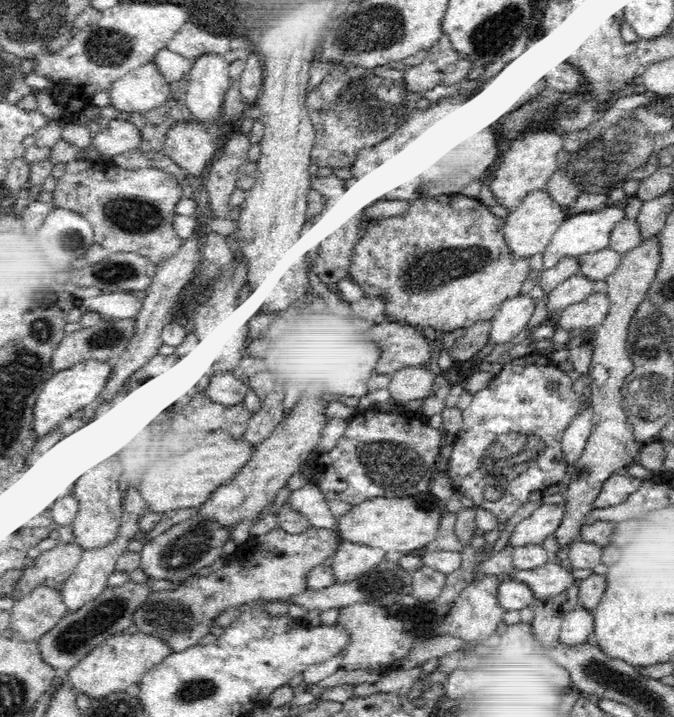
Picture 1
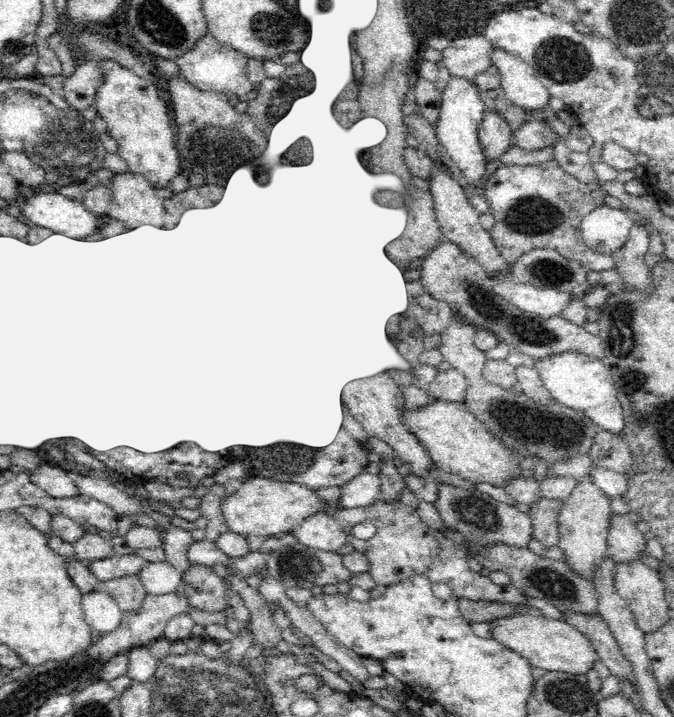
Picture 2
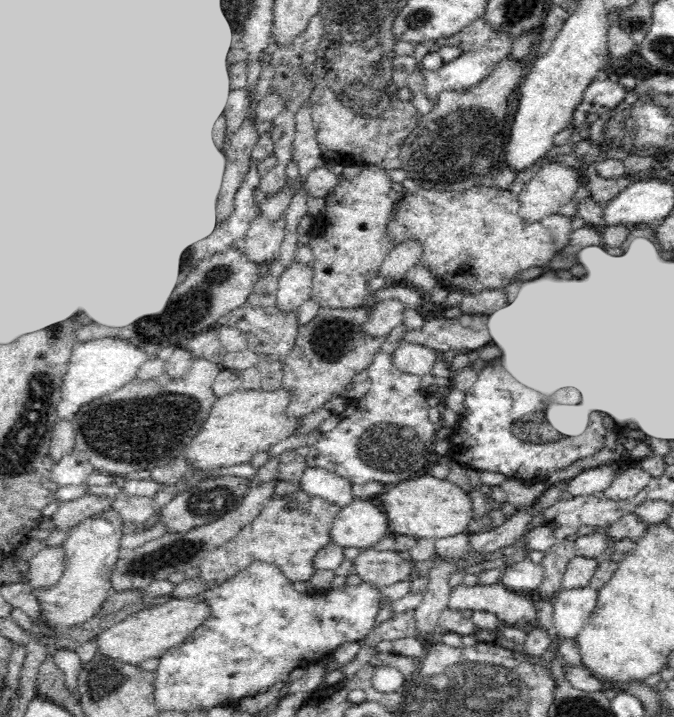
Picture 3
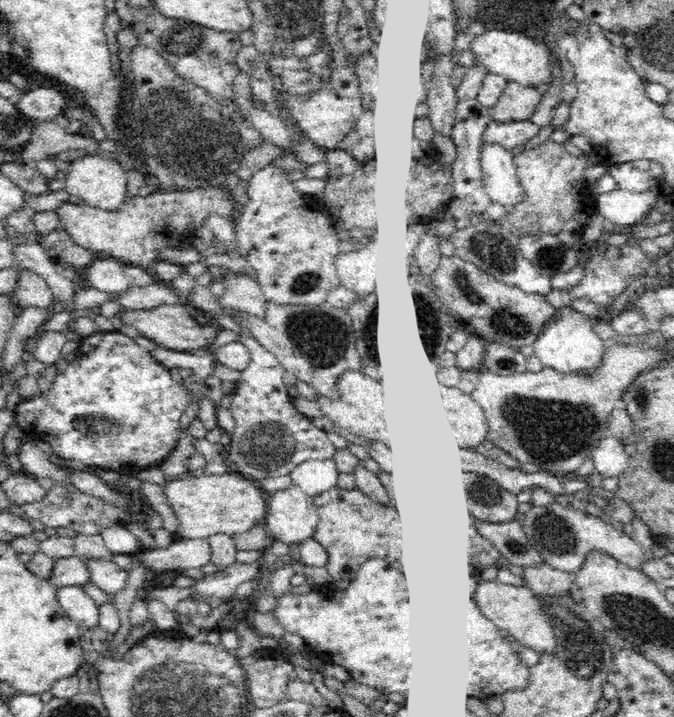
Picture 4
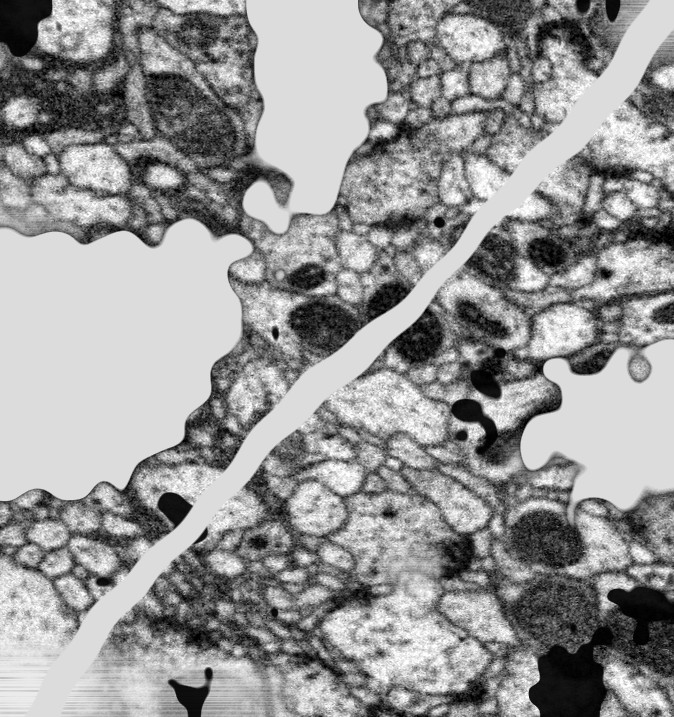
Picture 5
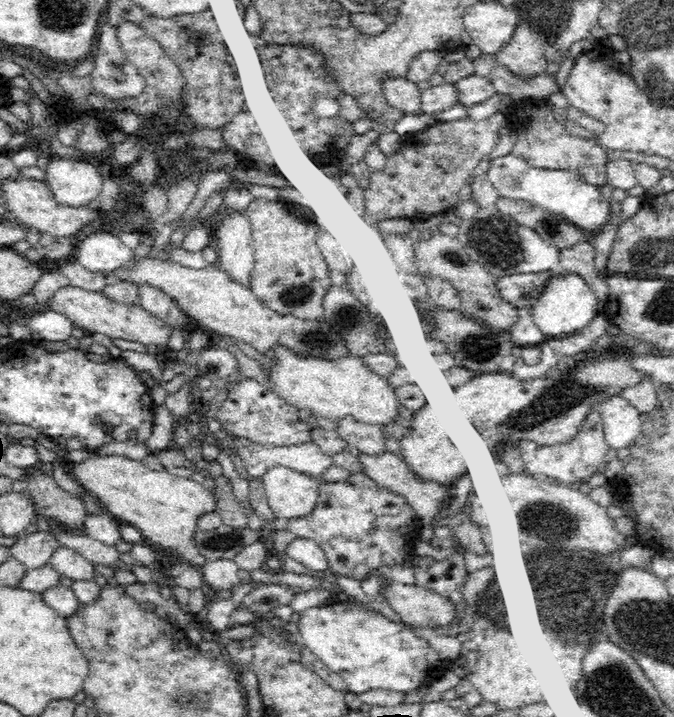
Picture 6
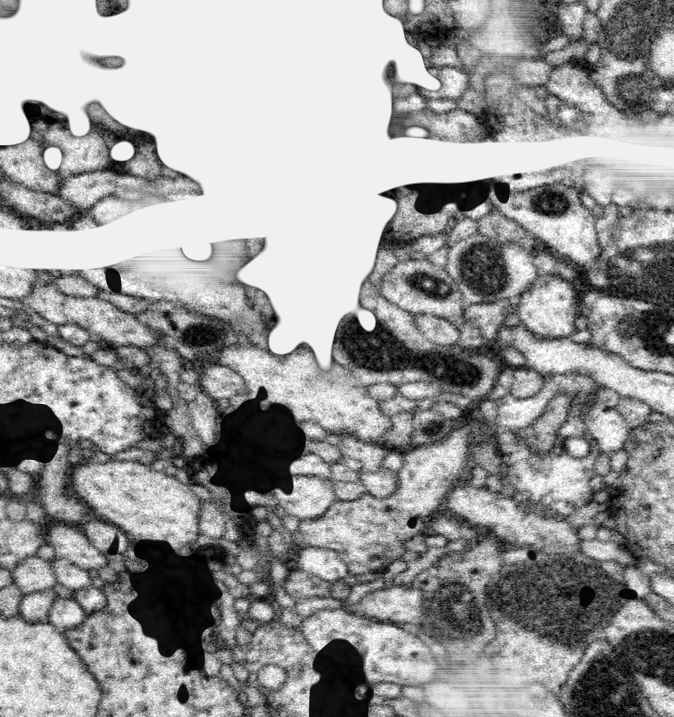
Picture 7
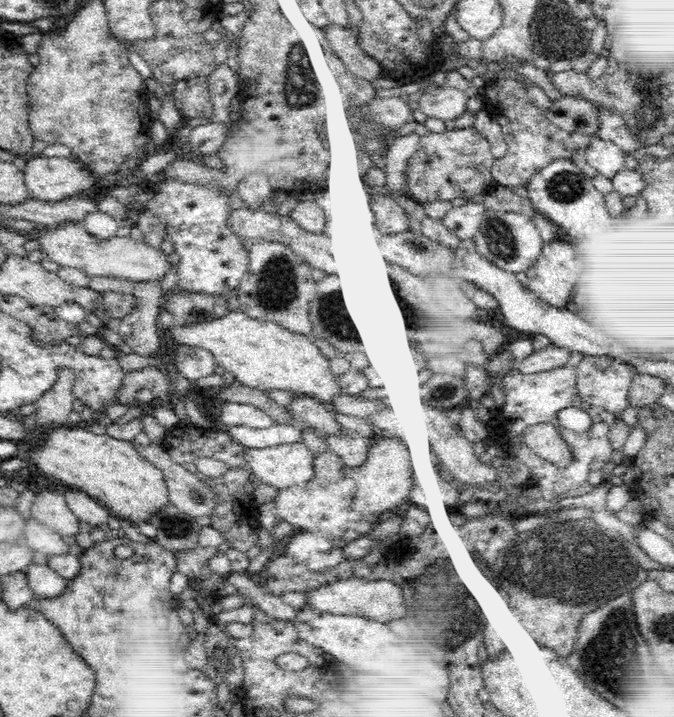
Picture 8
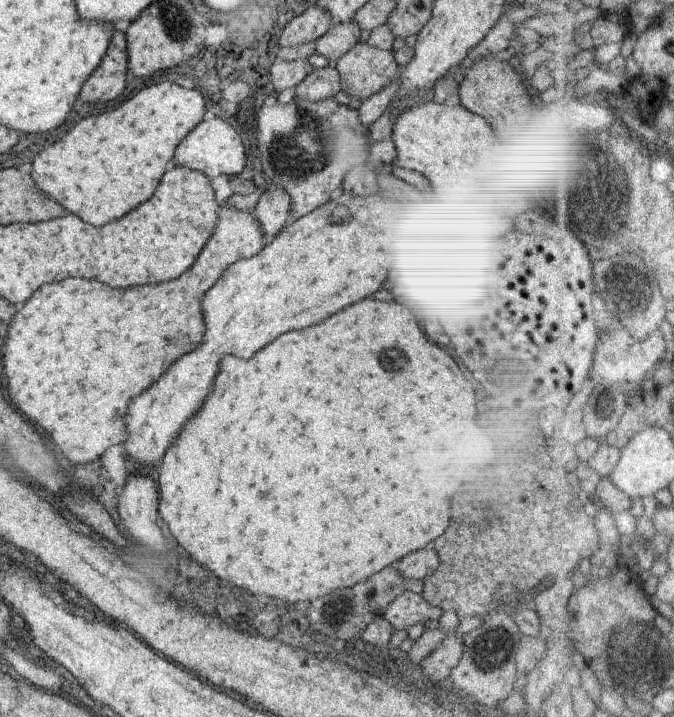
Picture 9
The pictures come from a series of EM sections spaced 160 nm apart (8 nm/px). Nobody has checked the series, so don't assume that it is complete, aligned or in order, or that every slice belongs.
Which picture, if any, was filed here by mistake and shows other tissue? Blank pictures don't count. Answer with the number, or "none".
9

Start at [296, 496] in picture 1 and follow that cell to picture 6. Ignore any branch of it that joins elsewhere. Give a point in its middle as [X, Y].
[254, 459]

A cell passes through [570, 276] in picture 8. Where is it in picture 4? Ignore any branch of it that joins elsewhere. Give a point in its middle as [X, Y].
[568, 343]

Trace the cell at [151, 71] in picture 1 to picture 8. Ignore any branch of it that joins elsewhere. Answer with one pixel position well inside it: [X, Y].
[480, 13]

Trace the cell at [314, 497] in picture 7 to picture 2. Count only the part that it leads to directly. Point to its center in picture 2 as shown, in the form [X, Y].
[324, 534]

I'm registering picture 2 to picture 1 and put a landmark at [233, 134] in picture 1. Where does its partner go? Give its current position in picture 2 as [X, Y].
[438, 136]

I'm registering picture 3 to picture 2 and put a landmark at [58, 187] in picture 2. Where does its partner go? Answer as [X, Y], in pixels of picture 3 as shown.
[615, 187]

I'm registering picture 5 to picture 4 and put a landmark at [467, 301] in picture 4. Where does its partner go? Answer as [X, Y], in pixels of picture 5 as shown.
[463, 307]

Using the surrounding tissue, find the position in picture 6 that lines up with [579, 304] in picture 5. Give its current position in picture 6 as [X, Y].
[588, 289]

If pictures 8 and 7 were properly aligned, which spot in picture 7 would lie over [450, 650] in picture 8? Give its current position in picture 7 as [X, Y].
[459, 654]

